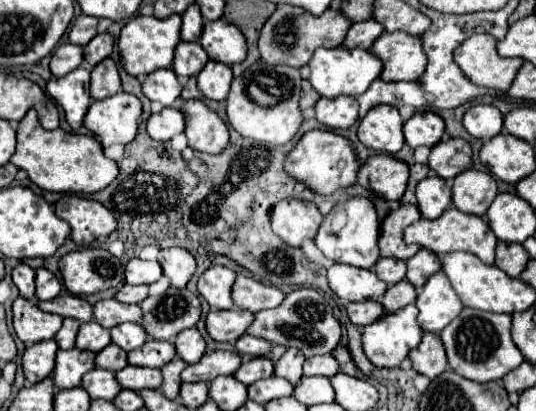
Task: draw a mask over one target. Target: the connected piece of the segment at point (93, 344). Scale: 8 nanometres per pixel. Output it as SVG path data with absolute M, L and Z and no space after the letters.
M88 321L88 323L80 325L78 337L76 337L78 349L88 349L88 351L98 353L106 345L110 345L110 331L108 329L100 327L96 321Z

